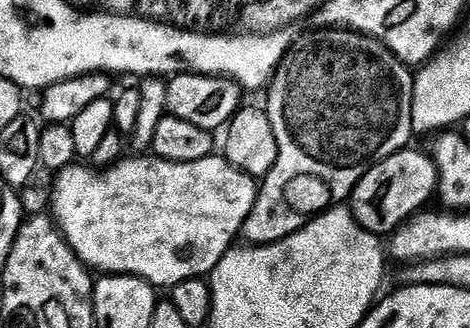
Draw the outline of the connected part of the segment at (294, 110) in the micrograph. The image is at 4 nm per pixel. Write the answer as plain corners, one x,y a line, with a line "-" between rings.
332,29
325,35
328,36
324,43
328,47
308,47
293,61
288,71
288,92
285,95
279,81
273,82
267,92
266,110
274,125
274,135
278,137
278,161
274,161
271,173
263,176
254,209
244,222
242,239
245,244
277,243
304,226
302,221
282,219
282,205
278,201
286,179
312,179
314,175
328,173
330,202
340,205
351,196
360,178
371,167
396,151
405,150
409,146
408,138
413,138
413,68
403,63
386,44
371,39
369,35
351,29

